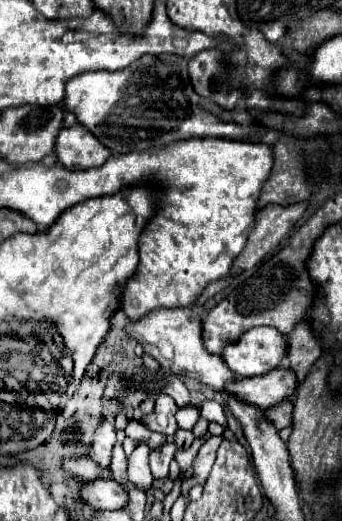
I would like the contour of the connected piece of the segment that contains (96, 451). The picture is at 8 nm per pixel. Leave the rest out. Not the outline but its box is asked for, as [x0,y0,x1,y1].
[87,420,115,468]

